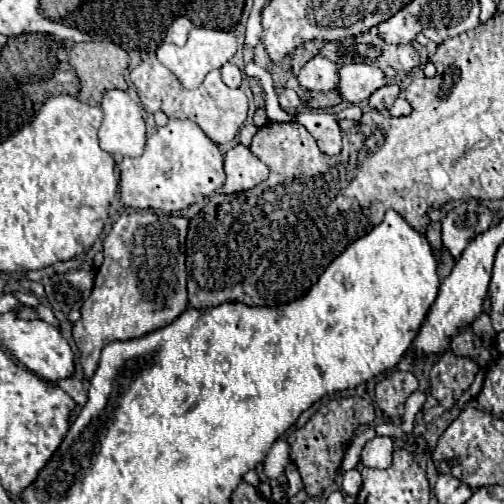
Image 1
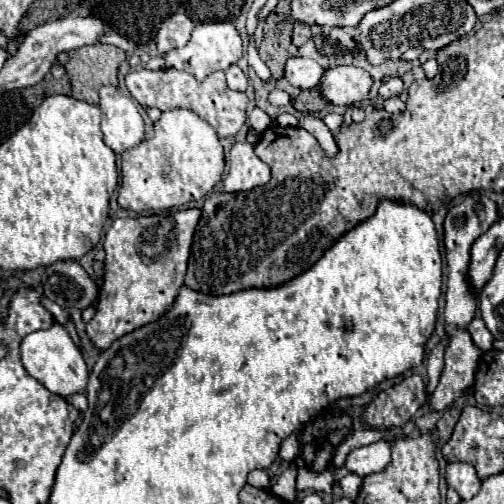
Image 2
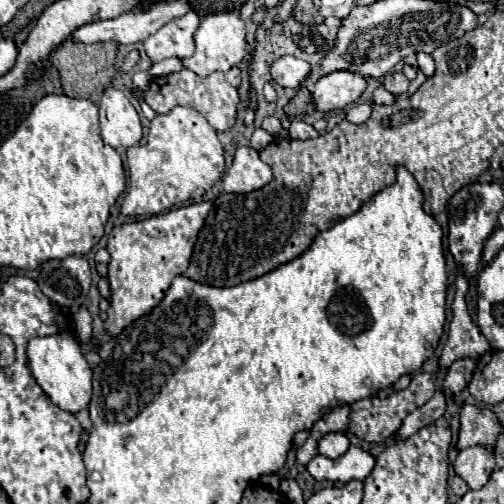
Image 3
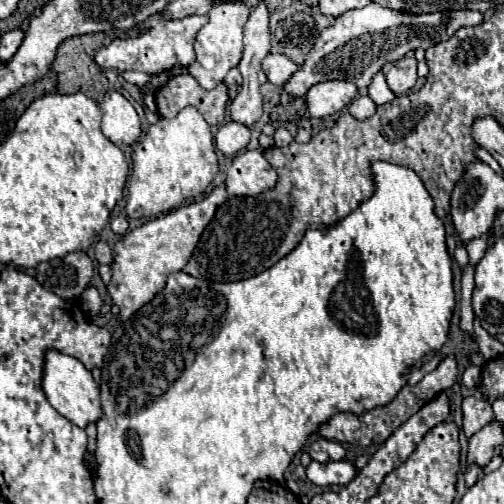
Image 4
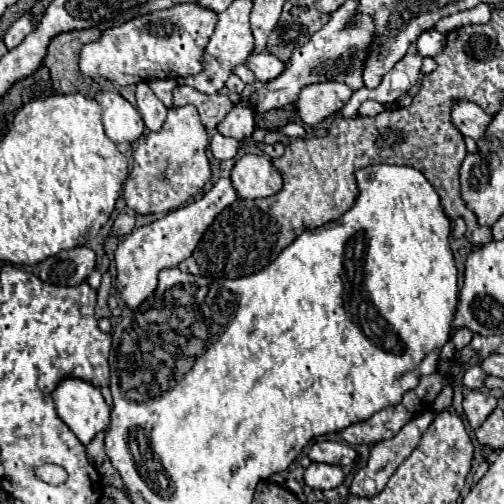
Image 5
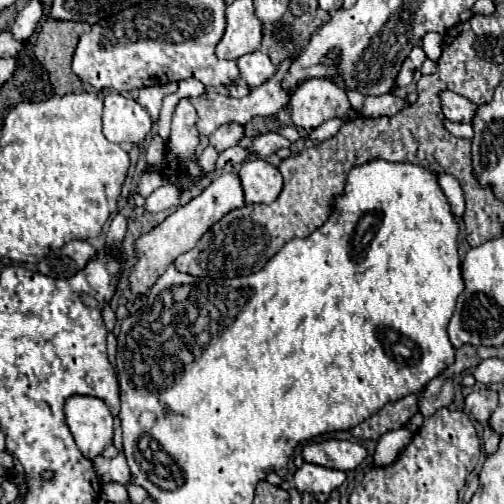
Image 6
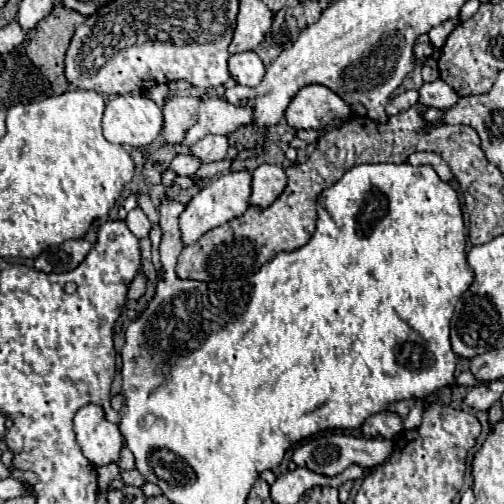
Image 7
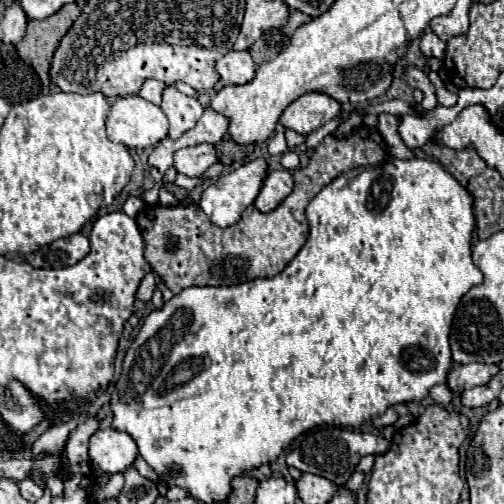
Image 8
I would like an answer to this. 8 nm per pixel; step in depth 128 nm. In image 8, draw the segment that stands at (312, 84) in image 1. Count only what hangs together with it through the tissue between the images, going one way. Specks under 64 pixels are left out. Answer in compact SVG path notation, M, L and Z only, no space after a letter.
M230 50L224 58L216 62L216 72L224 84L246 84L256 74L256 64L248 50Z

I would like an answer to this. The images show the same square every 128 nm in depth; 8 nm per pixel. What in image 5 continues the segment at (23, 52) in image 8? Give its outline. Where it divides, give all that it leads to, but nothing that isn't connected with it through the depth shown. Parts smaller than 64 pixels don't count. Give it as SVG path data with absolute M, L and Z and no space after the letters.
M98 28L70 30L70 32L62 32L52 38L52 42L48 44L44 64L50 70L50 78L58 94L80 92L92 98L98 92L98 84L92 78L82 76L78 70L80 48L98 38L100 38Z

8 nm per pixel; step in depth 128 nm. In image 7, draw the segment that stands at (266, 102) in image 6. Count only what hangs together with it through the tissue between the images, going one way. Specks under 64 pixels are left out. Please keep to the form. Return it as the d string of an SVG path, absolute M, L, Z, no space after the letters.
M208 98L200 102L200 118L198 122L188 128L182 148L190 148L196 140L208 134L230 134L236 128L252 122L252 108L248 106L234 106L224 102L222 98Z

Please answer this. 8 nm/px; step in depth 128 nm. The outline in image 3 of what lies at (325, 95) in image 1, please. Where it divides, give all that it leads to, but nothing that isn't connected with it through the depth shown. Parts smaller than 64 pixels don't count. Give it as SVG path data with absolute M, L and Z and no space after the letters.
M300 86L298 88L298 94L286 104L284 112L288 116L302 116L302 114L312 114L314 106L312 106L312 94L308 92L308 88Z

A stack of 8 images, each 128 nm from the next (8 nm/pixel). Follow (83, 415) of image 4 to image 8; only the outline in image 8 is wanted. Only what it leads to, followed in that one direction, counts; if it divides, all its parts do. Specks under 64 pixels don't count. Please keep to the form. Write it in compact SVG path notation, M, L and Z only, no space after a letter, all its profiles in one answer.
M112 428L98 430L88 444L90 460L100 466L106 474L124 472L138 456L136 442L126 434Z

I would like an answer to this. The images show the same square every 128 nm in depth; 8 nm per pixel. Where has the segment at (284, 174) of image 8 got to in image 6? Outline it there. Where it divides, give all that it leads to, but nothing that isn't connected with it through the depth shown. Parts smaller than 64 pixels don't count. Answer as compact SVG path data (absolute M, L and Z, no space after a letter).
M266 160L244 162L238 176L242 180L246 204L270 204L282 192L282 174Z

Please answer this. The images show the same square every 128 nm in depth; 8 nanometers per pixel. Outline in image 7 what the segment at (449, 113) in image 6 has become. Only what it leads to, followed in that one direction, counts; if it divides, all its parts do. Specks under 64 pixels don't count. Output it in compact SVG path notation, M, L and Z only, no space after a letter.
M440 78L434 82L426 82L420 88L420 102L428 108L446 110L446 108L454 106L456 100L458 100L458 94Z

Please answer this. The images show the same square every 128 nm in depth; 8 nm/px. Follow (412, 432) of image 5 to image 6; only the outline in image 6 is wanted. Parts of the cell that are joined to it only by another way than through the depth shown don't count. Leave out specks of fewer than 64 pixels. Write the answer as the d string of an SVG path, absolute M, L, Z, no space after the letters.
M400 428L396 432L388 432L380 438L378 446L376 446L376 454L374 454L374 464L376 466L388 466L392 464L398 454L406 448L406 444L410 442L412 432L408 432L406 428Z

